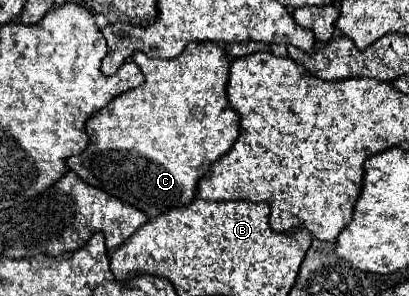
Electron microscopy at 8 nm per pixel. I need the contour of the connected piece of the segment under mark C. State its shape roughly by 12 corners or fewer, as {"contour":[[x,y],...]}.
{"contour":[[133,54],[145,84],[67,166],[149,218],[239,138],[231,58]]}

